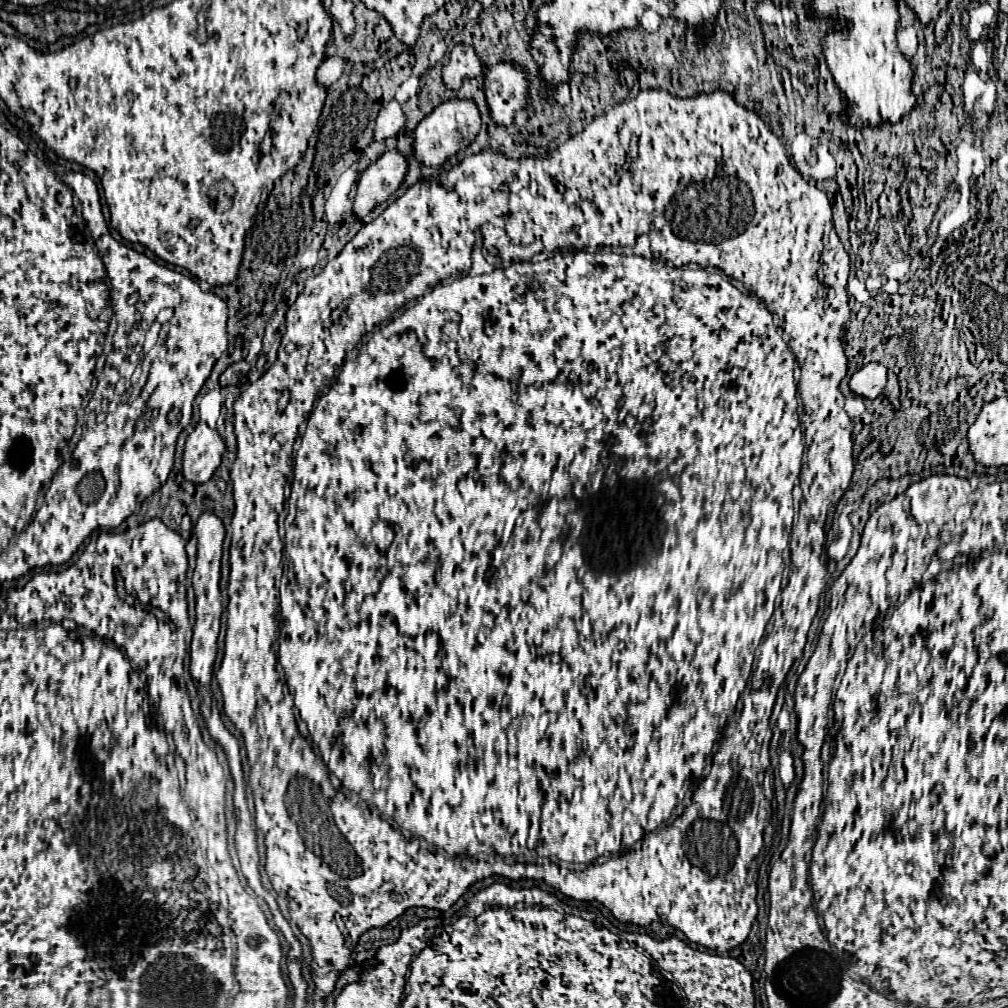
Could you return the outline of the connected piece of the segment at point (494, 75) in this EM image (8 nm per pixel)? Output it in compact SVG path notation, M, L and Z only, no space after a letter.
M508 62L492 66L484 76L484 94L492 122L498 126L508 126L514 112L526 106L526 72L518 66L508 66Z

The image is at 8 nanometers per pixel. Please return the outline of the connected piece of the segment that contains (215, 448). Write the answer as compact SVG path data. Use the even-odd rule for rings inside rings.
M200 422L192 434L186 438L182 474L194 484L208 482L214 470L220 466L222 454L226 452L224 440L208 424Z

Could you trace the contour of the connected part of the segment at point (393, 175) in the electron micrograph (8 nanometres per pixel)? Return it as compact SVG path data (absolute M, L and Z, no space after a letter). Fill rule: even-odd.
M398 150L384 152L372 166L368 166L360 178L354 198L354 214L364 218L374 206L388 200L398 186L402 184L406 174L406 160Z

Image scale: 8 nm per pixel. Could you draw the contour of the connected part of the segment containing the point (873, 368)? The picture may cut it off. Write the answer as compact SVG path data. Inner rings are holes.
M878 362L864 364L858 372L852 374L848 386L856 396L874 400L886 386L886 368Z

